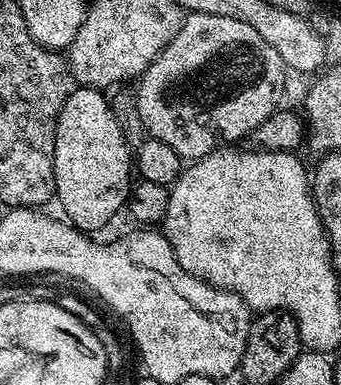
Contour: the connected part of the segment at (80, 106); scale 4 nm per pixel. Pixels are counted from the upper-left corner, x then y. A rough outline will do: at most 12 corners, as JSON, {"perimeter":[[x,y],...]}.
{"perimeter":[[100,89],[55,131],[55,201],[90,235],[126,208],[131,147]]}

